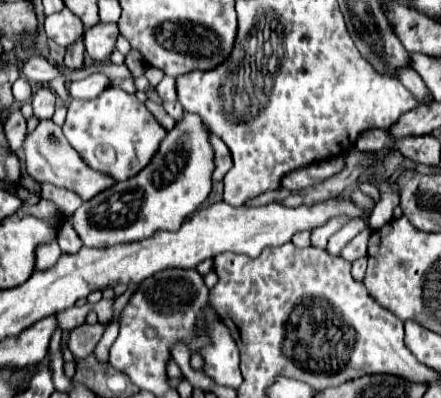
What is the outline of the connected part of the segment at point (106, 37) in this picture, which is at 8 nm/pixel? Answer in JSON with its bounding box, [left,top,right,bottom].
[84,24,118,62]

